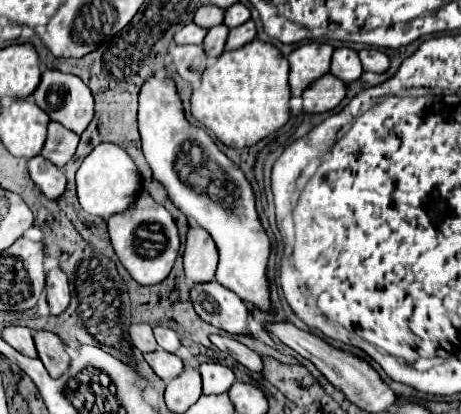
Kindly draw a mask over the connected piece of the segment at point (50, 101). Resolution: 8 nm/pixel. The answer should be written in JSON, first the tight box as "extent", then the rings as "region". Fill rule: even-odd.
{"extent":[31,69,93,133],"region":[[[47,69],[43,71],[41,83],[37,85],[31,97],[53,121],[59,121],[61,125],[65,125],[67,129],[73,129],[75,133],[83,133],[89,121],[93,119],[93,95],[77,75],[63,73],[57,69]]]}

